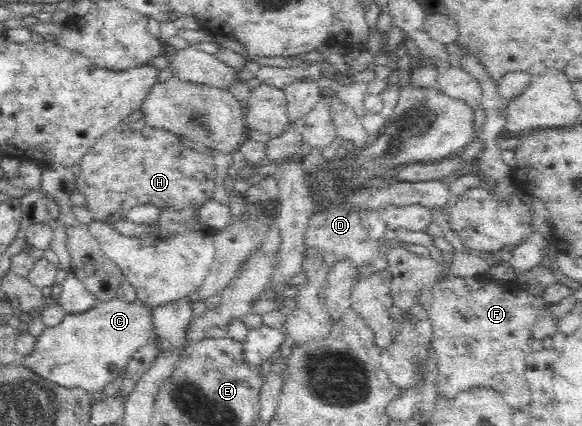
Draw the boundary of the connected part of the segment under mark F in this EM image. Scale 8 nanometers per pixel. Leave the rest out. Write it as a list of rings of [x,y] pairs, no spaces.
[[[484,271],[473,277],[442,277],[433,285],[432,301],[427,315],[433,325],[433,348],[437,359],[438,398],[448,405],[458,399],[460,391],[472,387],[492,387],[514,410],[523,410],[531,403],[529,384],[525,379],[526,357],[532,352],[530,329],[538,315],[538,309],[545,303],[543,298],[536,298],[522,289],[515,279],[504,282],[496,281]]]

